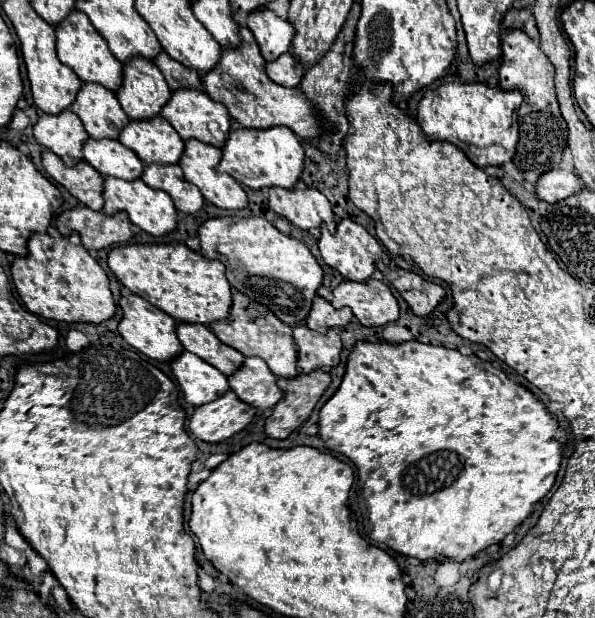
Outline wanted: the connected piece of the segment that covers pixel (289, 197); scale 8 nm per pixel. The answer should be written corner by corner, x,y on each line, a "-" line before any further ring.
297,187
293,191
269,189
269,207
285,217
291,225
301,231
309,231
313,227
325,225
329,233
335,233
335,215
331,211
331,203
327,197
315,189

